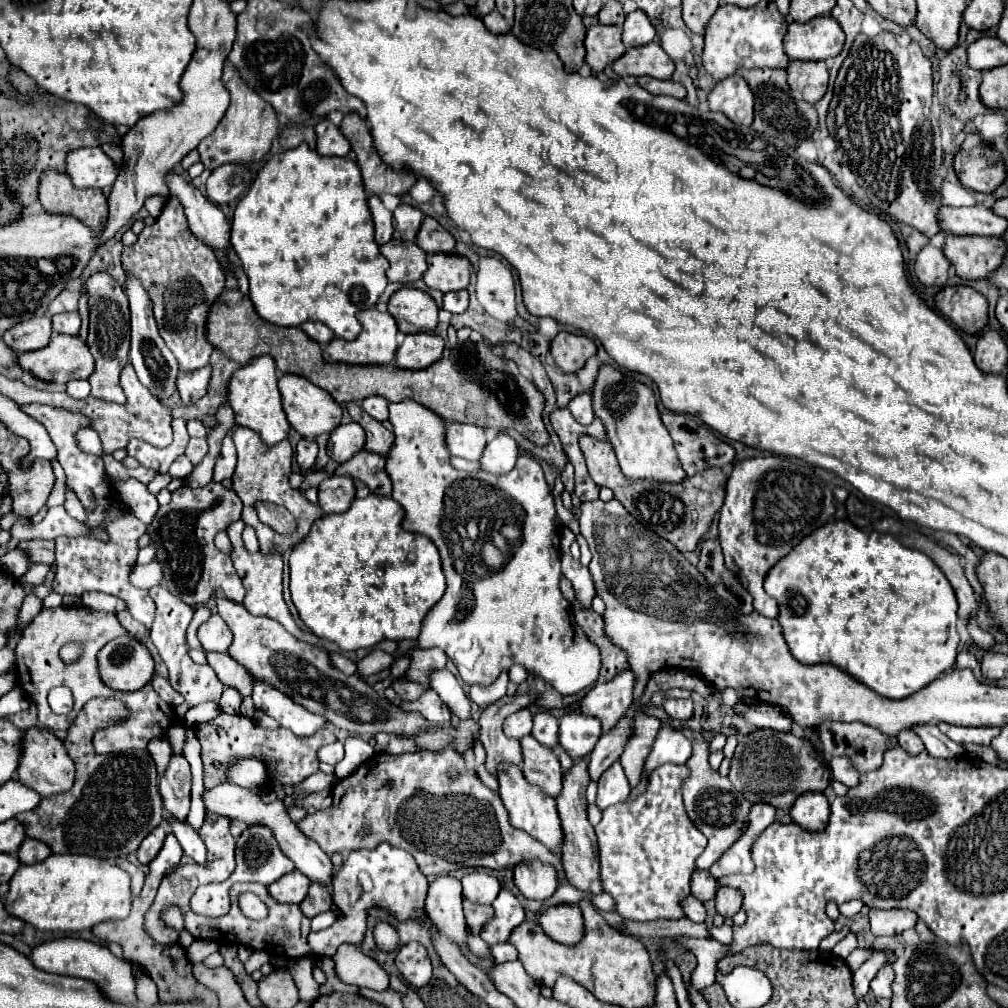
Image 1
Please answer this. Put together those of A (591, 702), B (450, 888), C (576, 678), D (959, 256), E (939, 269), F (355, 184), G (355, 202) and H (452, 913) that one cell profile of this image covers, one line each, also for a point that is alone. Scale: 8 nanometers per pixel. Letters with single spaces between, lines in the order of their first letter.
A
B H
C
D
E
F G

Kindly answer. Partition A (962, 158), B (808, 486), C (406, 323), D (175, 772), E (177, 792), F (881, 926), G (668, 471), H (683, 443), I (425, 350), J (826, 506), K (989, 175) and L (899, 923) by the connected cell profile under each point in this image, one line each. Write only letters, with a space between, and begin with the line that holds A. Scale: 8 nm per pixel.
A K
B J
C
D E
F L
G
H
I

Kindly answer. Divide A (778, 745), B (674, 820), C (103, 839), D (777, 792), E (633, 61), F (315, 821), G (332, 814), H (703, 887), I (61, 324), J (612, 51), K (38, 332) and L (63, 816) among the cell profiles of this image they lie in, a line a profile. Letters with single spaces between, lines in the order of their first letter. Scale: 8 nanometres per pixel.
A D
B
C L
E
F G
H
I
J
K

